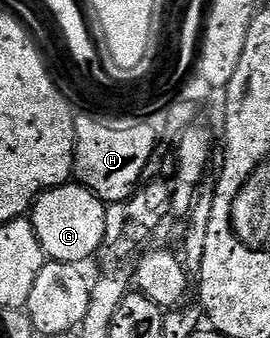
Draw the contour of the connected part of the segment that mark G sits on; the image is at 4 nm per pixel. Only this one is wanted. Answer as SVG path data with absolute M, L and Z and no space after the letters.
M78 183L58 185L39 194L29 210L29 220L35 229L44 254L52 261L79 265L105 245L105 215L107 205Z

